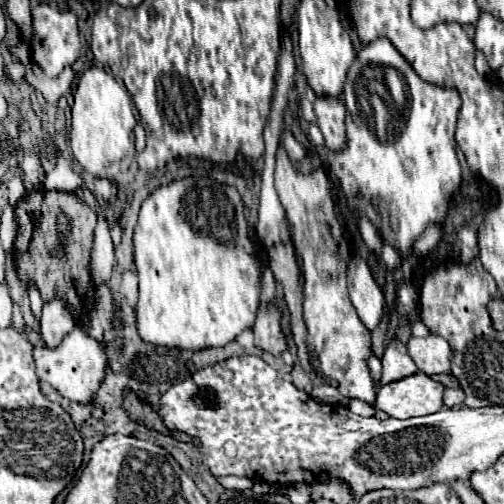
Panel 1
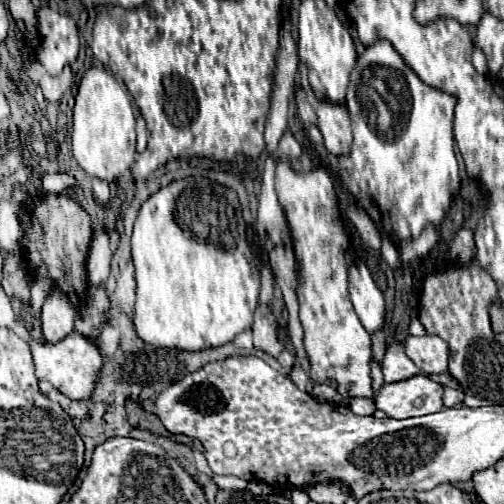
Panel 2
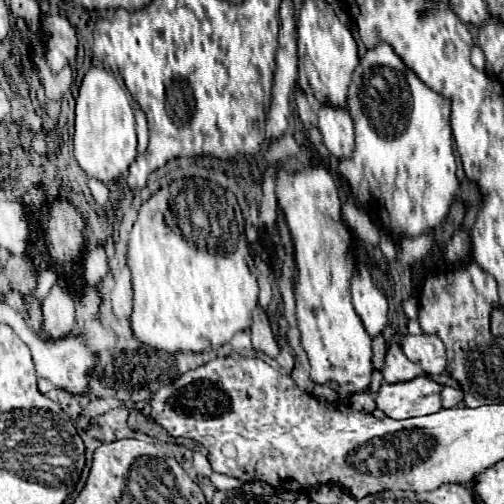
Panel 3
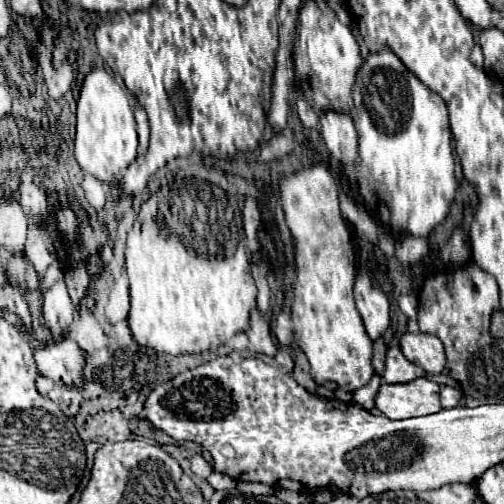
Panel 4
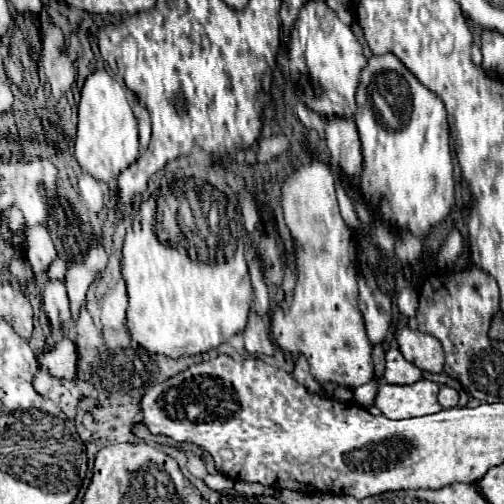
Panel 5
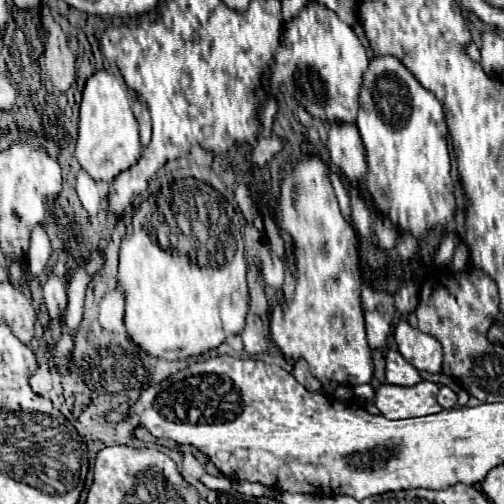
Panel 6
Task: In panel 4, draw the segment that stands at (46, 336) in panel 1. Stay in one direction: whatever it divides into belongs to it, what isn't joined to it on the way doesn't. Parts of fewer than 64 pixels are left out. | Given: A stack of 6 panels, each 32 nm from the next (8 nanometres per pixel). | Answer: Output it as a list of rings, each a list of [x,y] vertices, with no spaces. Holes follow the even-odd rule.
[[[56,282],[44,294],[42,312],[44,312],[46,326],[54,336],[64,336],[68,332],[70,324],[74,322],[74,304],[68,296],[64,282]]]

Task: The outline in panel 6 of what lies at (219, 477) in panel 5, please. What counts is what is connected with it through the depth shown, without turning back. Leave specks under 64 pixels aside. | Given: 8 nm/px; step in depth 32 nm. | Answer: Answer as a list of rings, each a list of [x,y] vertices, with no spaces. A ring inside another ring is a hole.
[[[204,474],[200,480],[210,490],[228,490],[232,486],[232,480],[226,478],[226,476],[210,476],[210,474]]]

